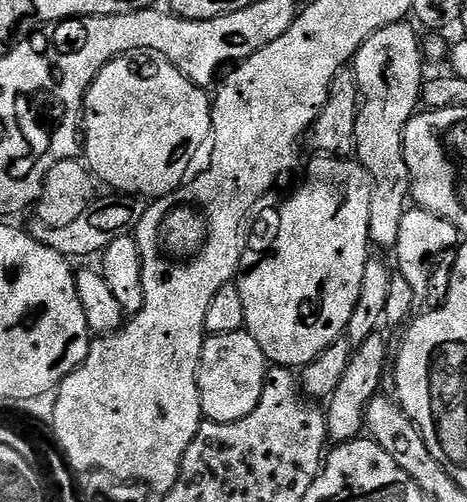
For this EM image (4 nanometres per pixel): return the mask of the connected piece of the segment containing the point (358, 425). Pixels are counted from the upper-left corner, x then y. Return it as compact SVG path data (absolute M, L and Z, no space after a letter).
M375 334L368 338L368 342L360 342L360 346L353 349L350 361L344 370L344 378L340 378L340 386L328 398L330 405L325 405L326 434L335 445L347 444L350 440L357 440L363 435L366 427L366 411L370 401L379 395L382 379L388 376L388 360L390 348L382 334Z

